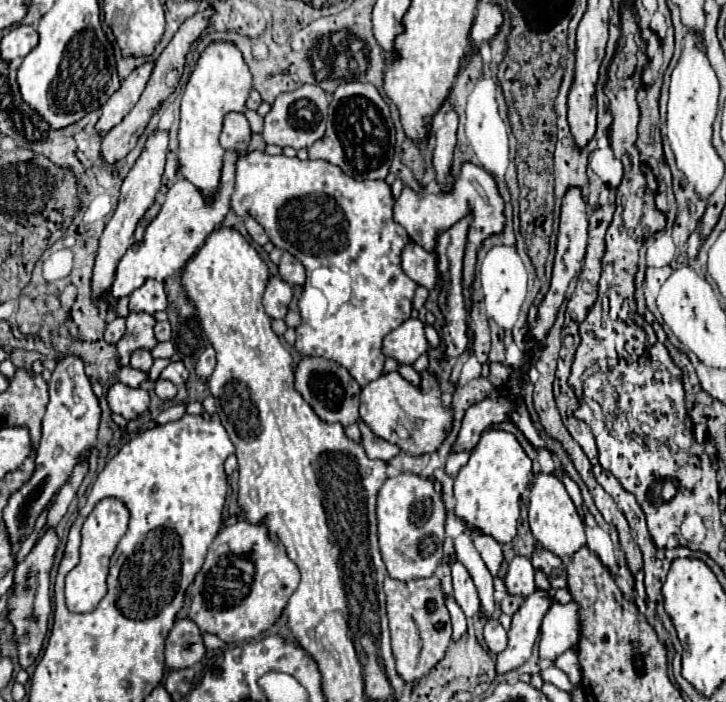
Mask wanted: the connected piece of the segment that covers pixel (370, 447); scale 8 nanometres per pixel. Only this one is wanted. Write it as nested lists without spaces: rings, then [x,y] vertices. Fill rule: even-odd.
[[[360,421],[358,425],[360,425],[360,431],[362,431],[362,447],[364,447],[364,451],[366,451],[366,455],[370,459],[388,461],[388,459],[392,459],[392,457],[396,457],[400,453],[400,449],[396,445],[376,437],[364,421]]]

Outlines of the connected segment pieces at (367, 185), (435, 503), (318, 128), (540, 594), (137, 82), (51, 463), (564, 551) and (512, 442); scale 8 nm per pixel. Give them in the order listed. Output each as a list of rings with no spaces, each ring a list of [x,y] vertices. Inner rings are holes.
[[[252,151],[240,155],[236,161],[236,185],[230,203],[236,215],[252,215],[266,229],[270,241],[302,261],[310,275],[298,301],[298,309],[302,315],[302,325],[296,329],[298,337],[294,345],[298,353],[320,355],[324,359],[340,363],[348,369],[348,373],[356,379],[360,387],[366,387],[370,381],[378,379],[386,361],[386,355],[382,353],[382,337],[386,337],[392,329],[396,329],[410,317],[412,299],[418,289],[418,283],[414,283],[402,271],[400,255],[402,247],[410,243],[410,237],[406,229],[398,225],[392,217],[394,195],[390,185],[384,179],[356,181],[340,167],[334,167],[326,161],[300,161],[298,157],[290,159],[286,155]],[[326,297],[330,299],[332,307],[340,305],[340,311],[328,315]]]
[[[402,472],[396,477],[386,479],[377,497],[376,506],[377,533],[382,559],[386,563],[388,575],[398,581],[424,579],[432,577],[440,565],[443,556],[443,541],[445,539],[446,507],[442,503],[442,495],[434,491],[432,481],[422,479],[413,473]]]
[[[302,85],[294,91],[282,93],[272,103],[270,113],[264,117],[264,141],[268,145],[280,145],[280,147],[310,147],[318,139],[322,139],[326,131],[326,113],[328,113],[328,99],[326,93],[318,85]]]
[[[536,589],[532,595],[524,597],[522,607],[512,615],[512,627],[508,631],[508,647],[498,653],[496,665],[498,673],[506,673],[510,669],[520,667],[532,653],[534,641],[540,635],[542,619],[546,611],[550,611],[552,599],[548,591]]]
[[[148,61],[140,67],[136,67],[120,85],[120,89],[108,99],[108,103],[102,105],[102,117],[98,119],[98,133],[106,135],[114,125],[118,125],[126,113],[138,103],[142,91],[146,89],[146,83],[152,75],[154,61]]]
[[[64,355],[58,359],[56,369],[52,371],[52,379],[48,383],[50,391],[50,403],[46,407],[46,415],[42,421],[42,439],[36,449],[36,469],[32,479],[16,491],[6,509],[4,509],[4,521],[10,533],[10,541],[24,541],[34,527],[36,517],[42,513],[46,503],[52,499],[52,495],[68,481],[80,453],[84,449],[96,447],[96,433],[100,423],[100,401],[92,391],[90,379],[86,379],[82,359],[76,355]]]
[[[542,473],[536,475],[536,485],[530,491],[528,517],[530,517],[530,529],[532,529],[532,535],[536,537],[536,541],[544,549],[552,551],[554,555],[558,555],[562,559],[574,555],[574,551],[578,551],[578,547],[586,545],[586,529],[584,529],[582,517],[578,515],[564,485],[554,475],[542,475]]]
[[[488,429],[486,433],[482,433],[478,447],[474,447],[470,461],[456,475],[456,483],[454,483],[456,517],[460,517],[468,529],[478,529],[482,535],[490,535],[502,545],[510,543],[516,537],[516,527],[518,527],[518,519],[520,519],[520,497],[528,489],[530,473],[532,473],[532,461],[524,453],[524,449],[516,441],[516,437],[506,431]]]

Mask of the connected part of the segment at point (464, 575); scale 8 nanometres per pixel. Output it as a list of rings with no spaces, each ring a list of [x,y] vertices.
[[[458,561],[452,565],[452,587],[454,587],[452,597],[456,599],[456,603],[460,605],[464,615],[468,619],[474,619],[474,615],[480,613],[480,599],[478,599],[474,583],[470,579],[470,573]]]

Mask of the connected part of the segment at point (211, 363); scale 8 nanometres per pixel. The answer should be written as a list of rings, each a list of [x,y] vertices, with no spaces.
[[[206,347],[196,363],[196,375],[206,381],[212,375],[214,367],[216,367],[216,351],[214,351],[214,347]]]

